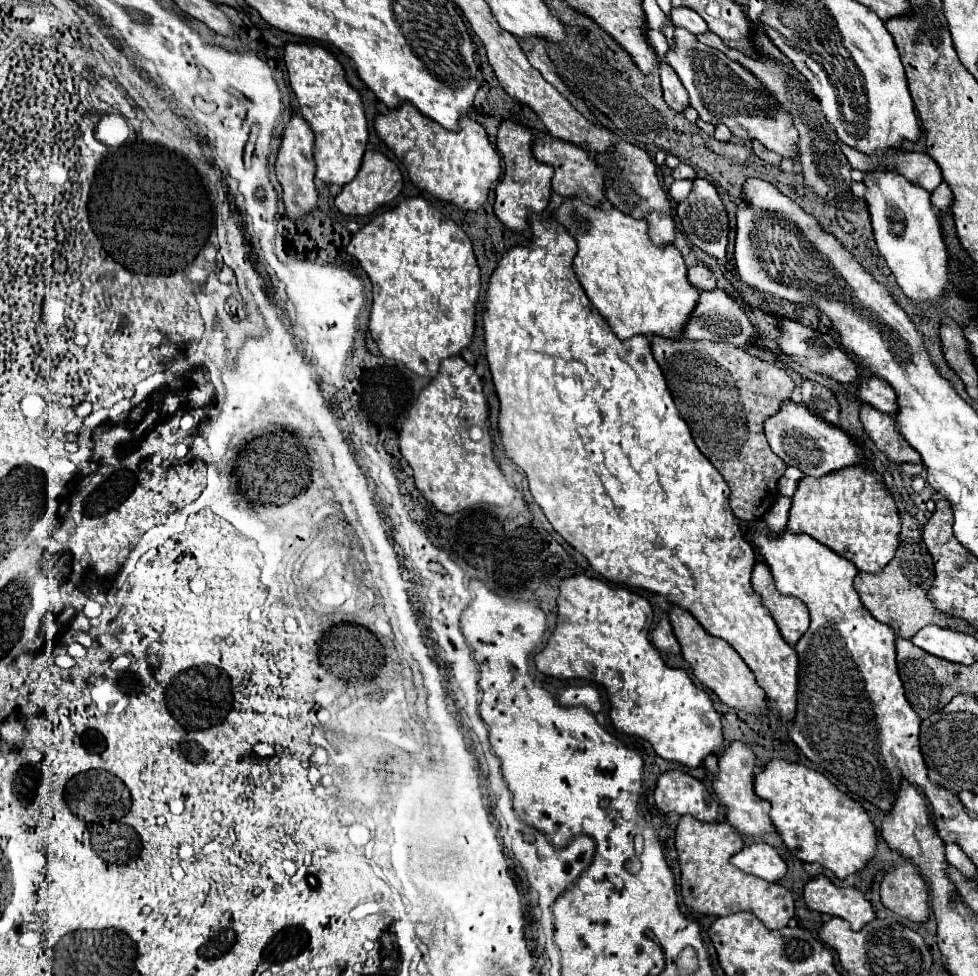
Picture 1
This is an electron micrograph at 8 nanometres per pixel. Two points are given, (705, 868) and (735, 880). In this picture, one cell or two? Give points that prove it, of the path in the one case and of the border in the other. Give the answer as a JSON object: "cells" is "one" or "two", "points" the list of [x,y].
{"cells":"one","points":[[715,871]]}

